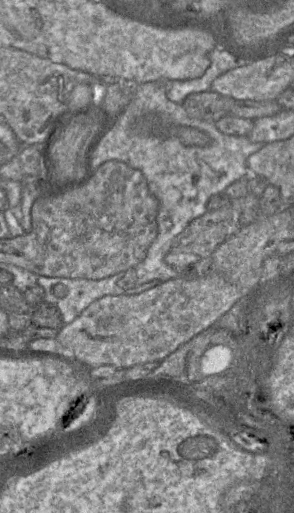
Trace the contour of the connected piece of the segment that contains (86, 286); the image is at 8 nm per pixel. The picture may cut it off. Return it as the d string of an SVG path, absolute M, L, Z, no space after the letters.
M120 272L98 280L38 275L37 284L44 290L44 302L56 306L63 324L68 324L99 298L139 294L163 283L153 280L134 288L122 289L118 281L124 274L125 272Z

